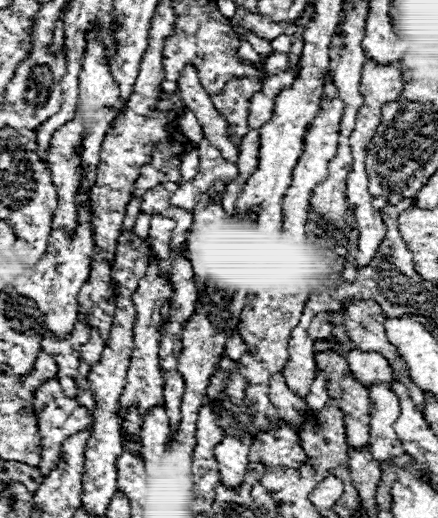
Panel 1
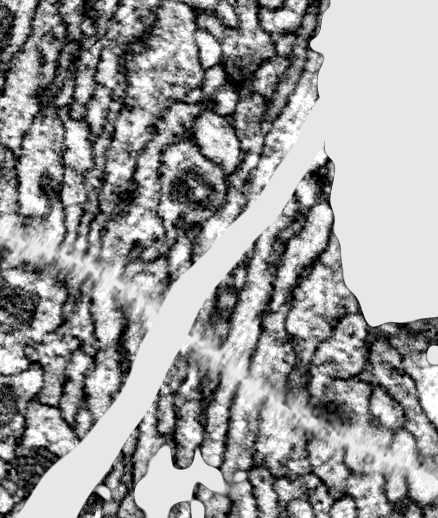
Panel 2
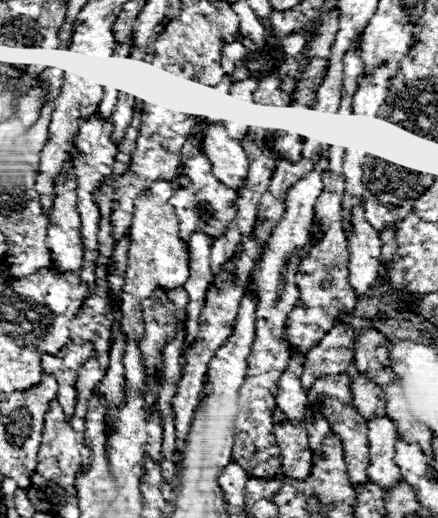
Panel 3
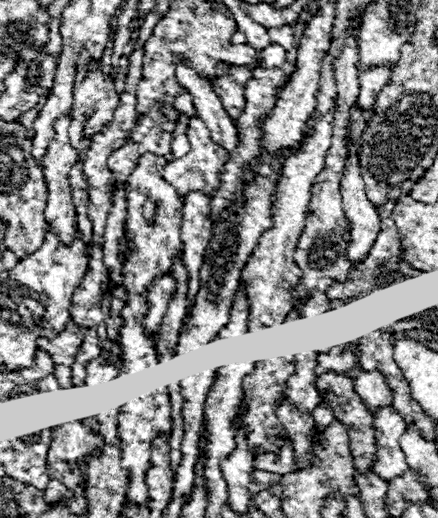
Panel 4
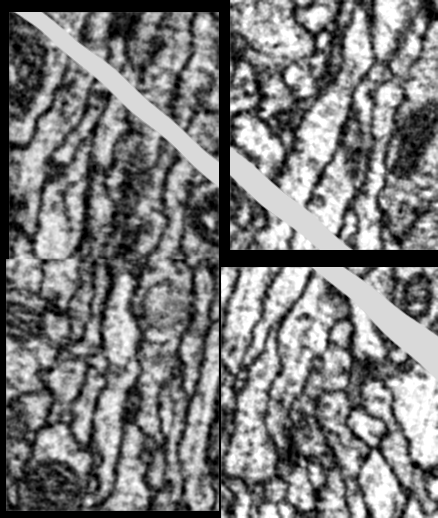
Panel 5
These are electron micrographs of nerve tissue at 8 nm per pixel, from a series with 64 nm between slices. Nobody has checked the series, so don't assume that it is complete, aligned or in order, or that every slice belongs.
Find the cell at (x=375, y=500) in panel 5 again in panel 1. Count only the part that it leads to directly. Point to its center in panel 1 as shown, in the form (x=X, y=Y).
(x=384, y=405)

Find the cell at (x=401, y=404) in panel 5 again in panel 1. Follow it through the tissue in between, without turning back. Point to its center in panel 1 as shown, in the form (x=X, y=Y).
(x=432, y=368)

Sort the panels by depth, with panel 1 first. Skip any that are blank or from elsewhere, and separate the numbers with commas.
1, 4, 3, 2, 5

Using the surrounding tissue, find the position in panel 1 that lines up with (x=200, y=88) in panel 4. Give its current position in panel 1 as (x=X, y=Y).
(x=207, y=107)

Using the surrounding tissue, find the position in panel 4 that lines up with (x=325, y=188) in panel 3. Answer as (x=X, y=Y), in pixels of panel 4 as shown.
(x=324, y=166)

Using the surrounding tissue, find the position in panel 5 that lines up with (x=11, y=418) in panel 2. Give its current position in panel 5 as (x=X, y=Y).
(x=24, y=434)

